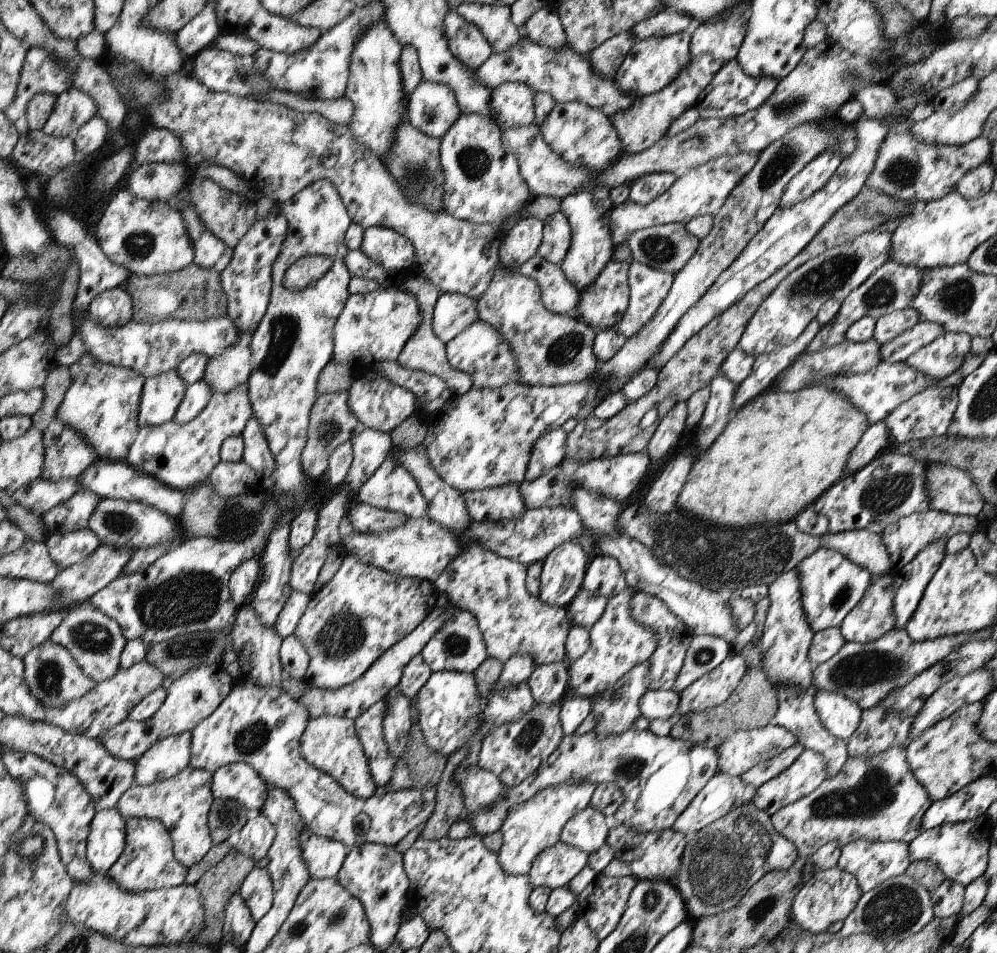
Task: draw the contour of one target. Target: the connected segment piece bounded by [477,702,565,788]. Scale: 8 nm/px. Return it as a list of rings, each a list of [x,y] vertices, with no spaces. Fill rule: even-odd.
[[[560,702],[551,705],[538,703],[519,721],[490,730],[481,742],[477,765],[494,772],[507,788],[519,785],[559,747],[565,735],[560,724],[560,709]]]

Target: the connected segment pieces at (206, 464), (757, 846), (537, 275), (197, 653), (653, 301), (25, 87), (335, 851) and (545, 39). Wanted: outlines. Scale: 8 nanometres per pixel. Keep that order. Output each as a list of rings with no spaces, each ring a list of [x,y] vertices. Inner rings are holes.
[[[247,383],[230,393],[213,392],[203,412],[190,422],[180,424],[172,420],[163,425],[139,427],[125,462],[136,467],[136,470],[159,478],[166,486],[186,493],[188,489],[207,482],[221,461],[223,442],[228,437],[242,434],[252,416],[254,407]]]
[[[750,801],[698,831],[696,837],[688,843],[679,873],[674,880],[684,898],[687,899],[687,907],[693,914],[694,921],[699,921],[708,915],[716,916],[718,913],[734,908],[746,896],[751,886],[762,880],[766,874],[772,871],[787,871],[795,865],[798,857],[798,848],[795,843],[791,843],[775,829],[771,815],[766,811],[761,811],[754,801]]]
[[[536,255],[535,257],[532,257],[530,261],[526,261],[522,266],[519,266],[517,268],[517,272],[520,275],[524,275],[525,277],[534,279],[537,283],[539,283],[539,286],[542,290],[543,305],[550,312],[557,315],[568,315],[569,317],[582,320],[580,318],[577,318],[577,310],[579,309],[580,294],[576,290],[574,284],[572,284],[570,280],[568,280],[564,270],[562,269],[562,266],[557,265],[556,263],[548,262],[547,259],[542,258],[539,255]]]
[[[236,612],[232,624],[227,628],[218,629],[217,631],[198,631],[196,633],[184,633],[173,639],[159,642],[158,645],[150,646],[147,654],[148,660],[160,670],[165,678],[173,678],[178,680],[183,674],[186,674],[193,668],[198,668],[202,665],[213,665],[220,662],[225,654],[225,649],[229,645],[233,646],[231,634],[234,628],[235,618],[238,616]]]
[[[632,261],[628,282],[629,307],[622,320],[612,326],[613,331],[623,334],[628,340],[636,336],[643,326],[658,313],[659,306],[671,290],[675,275]]]
[[[33,48],[27,52],[22,70],[22,80],[18,86],[18,96],[10,108],[3,110],[4,114],[19,129],[23,135],[29,131],[25,120],[26,105],[37,94],[50,93],[59,95],[72,88],[74,68],[70,69],[58,63],[47,51]]]
[[[306,824],[299,834],[299,846],[311,879],[336,878],[349,853],[345,844],[314,834]]]
[[[548,7],[534,13],[524,24],[527,36],[550,50],[560,51],[567,38],[558,13]]]

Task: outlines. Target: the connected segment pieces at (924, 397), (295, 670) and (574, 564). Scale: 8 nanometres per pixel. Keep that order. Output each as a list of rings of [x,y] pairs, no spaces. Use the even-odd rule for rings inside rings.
[[[928,387],[925,391],[903,402],[883,421],[890,429],[892,440],[898,444],[918,439],[946,436],[953,414],[956,412],[958,401],[957,388]]]
[[[294,634],[285,638],[281,642],[279,655],[285,677],[304,682],[310,666],[311,655],[308,654],[308,649],[300,642],[300,639]]]
[[[572,541],[559,544],[543,560],[538,598],[546,604],[566,608],[577,596],[590,563],[588,554]]]

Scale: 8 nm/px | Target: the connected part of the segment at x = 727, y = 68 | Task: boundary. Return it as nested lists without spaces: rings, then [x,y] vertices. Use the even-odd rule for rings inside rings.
[[[734,59],[727,62],[715,74],[715,77],[711,80],[711,84],[703,90],[702,96],[695,102],[695,107],[698,109],[699,116],[702,119],[735,117],[758,108],[771,97],[776,88],[778,88],[778,81],[775,78],[754,78],[743,70],[737,59]]]

